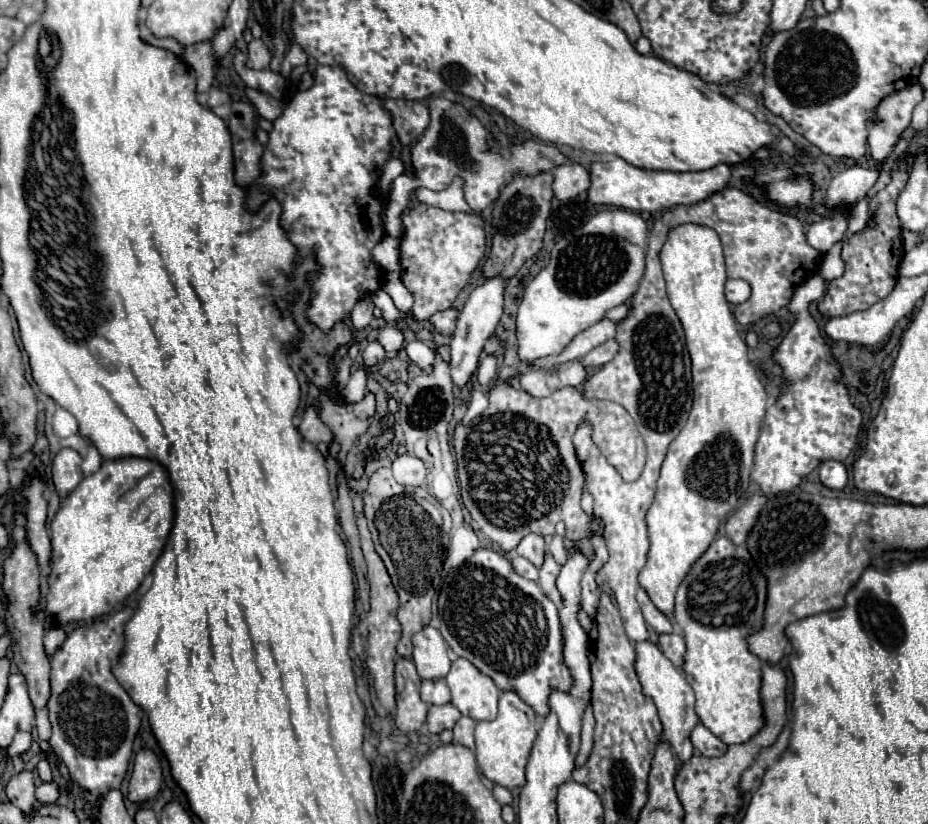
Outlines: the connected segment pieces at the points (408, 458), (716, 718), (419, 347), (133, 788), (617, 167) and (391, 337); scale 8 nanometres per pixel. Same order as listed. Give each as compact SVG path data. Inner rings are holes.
M401 454L393 460L393 476L403 486L421 486L425 482L425 474L425 464L411 454Z
M725 536L711 542L675 594L673 616L687 644L681 670L695 692L695 712L701 724L725 744L747 742L765 722L759 698L761 660L749 652L745 642L745 636L763 624L765 594L767 582L753 566L747 548L731 544Z
M413 340L405 346L410 360L426 372L432 372L435 362L435 351L421 341Z
M143 748L135 756L135 766L129 782L129 798L135 802L143 802L153 798L163 782L161 758L151 748Z
M613 158L611 162L593 162L589 168L591 188L589 202L617 206L633 212L663 212L679 204L695 204L707 196L725 188L731 168L719 164L703 172L661 172L661 170L641 170L625 162L623 158Z
M385 326L379 330L377 334L377 342L387 350L387 352L393 352L393 350L399 350L403 346L403 334L393 328L393 326Z

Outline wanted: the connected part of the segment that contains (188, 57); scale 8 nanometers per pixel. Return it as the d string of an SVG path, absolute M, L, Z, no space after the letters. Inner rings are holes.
M199 42L193 46L185 46L181 58L197 74L197 92L207 92L215 80L215 58L213 58L211 44Z

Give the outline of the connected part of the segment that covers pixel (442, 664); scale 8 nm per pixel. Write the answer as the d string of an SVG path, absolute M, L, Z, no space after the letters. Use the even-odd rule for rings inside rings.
M433 626L423 628L413 636L413 662L421 678L445 678L451 666L447 656L447 642Z

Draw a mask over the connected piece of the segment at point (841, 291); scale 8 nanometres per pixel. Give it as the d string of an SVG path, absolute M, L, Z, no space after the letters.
M901 162L901 164L893 170L893 180L891 180L891 184L887 184L881 192L877 192L877 194L873 196L871 204L869 204L869 206L871 206L871 212L875 214L875 216L873 216L873 224L867 226L867 228L863 228L861 232L853 234L853 236L843 244L841 256L843 256L843 262L845 262L845 274L843 274L841 278L835 278L835 280L829 282L827 294L825 294L823 302L817 306L823 316L829 318L847 316L848 314L853 314L853 312L867 310L867 308L871 308L875 302L883 300L883 298L893 290L893 286L895 286L895 282L897 282L897 276L899 276L899 274L897 274L899 262L901 262L901 258L903 258L901 226L899 226L897 212L895 212L895 200L899 198L899 194L901 194L901 190L905 188L905 184L907 184L907 168L905 168L905 164Z

